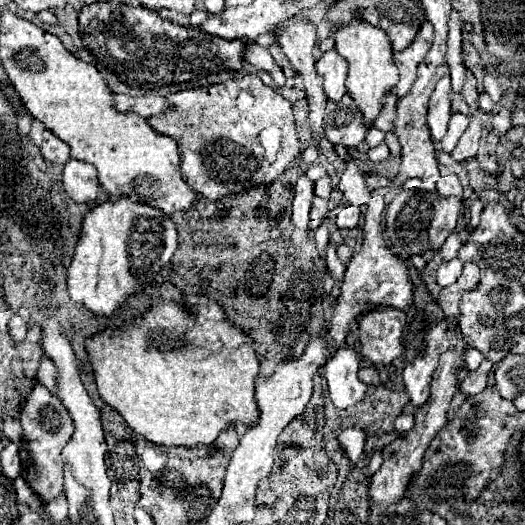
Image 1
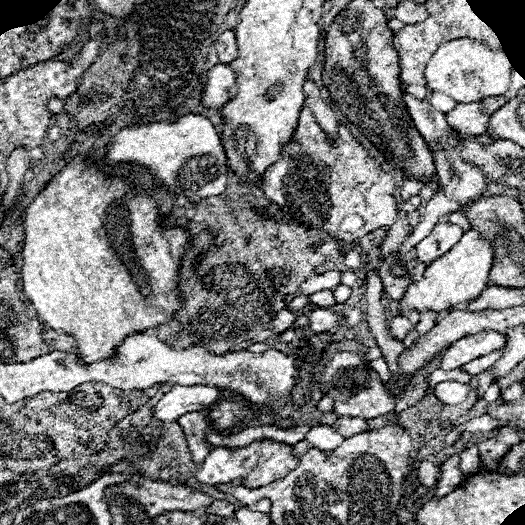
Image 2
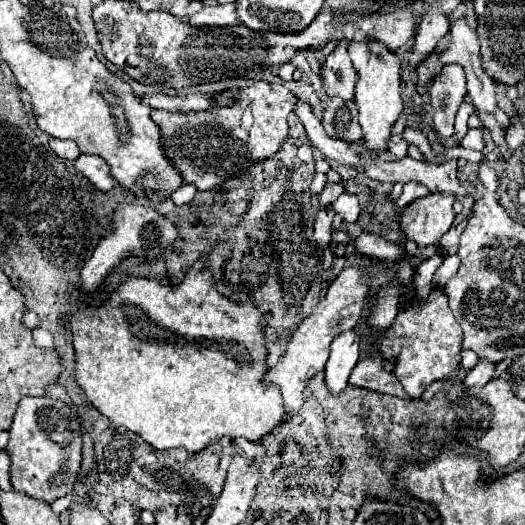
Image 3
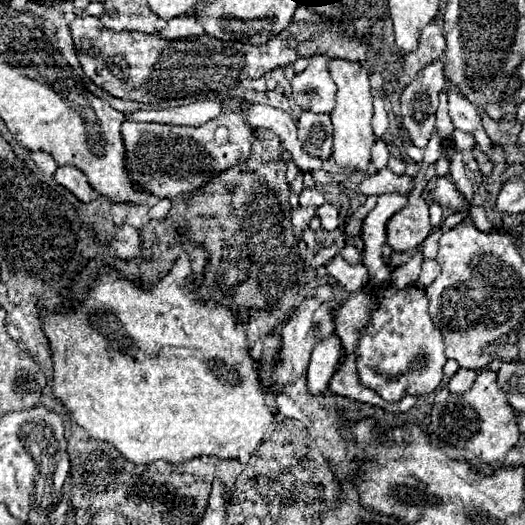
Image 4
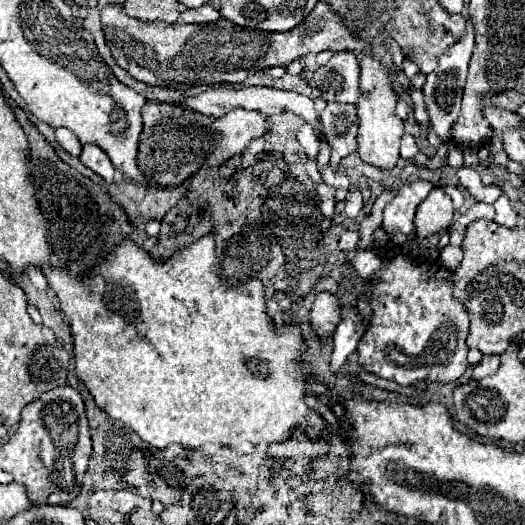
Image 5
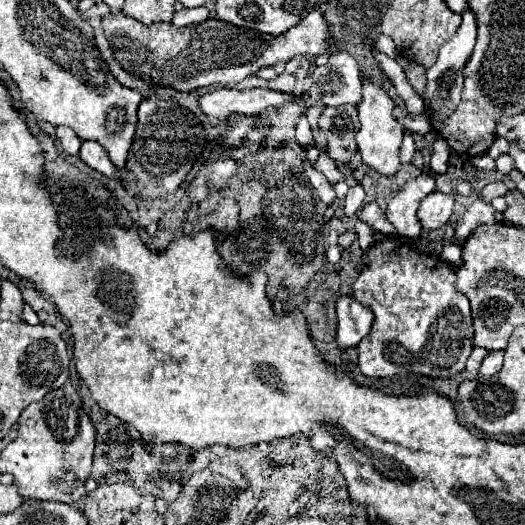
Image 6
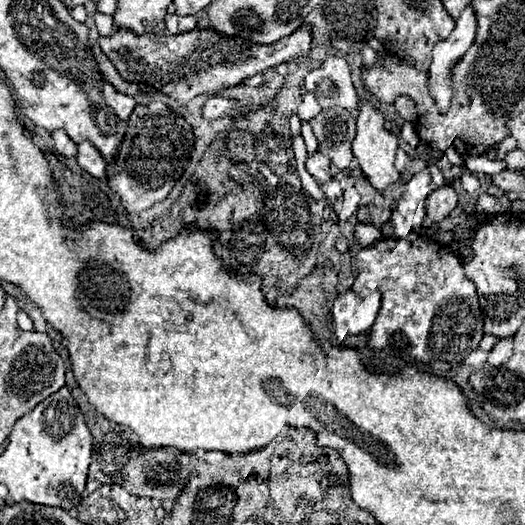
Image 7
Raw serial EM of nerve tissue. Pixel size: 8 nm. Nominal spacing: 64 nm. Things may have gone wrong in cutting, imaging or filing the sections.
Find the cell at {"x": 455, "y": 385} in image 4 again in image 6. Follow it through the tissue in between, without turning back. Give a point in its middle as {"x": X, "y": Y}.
{"x": 493, "y": 362}

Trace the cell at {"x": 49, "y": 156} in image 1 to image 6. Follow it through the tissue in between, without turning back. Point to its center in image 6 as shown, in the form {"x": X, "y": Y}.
{"x": 71, "y": 144}

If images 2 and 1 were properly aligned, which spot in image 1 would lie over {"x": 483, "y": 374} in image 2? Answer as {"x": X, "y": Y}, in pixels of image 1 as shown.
{"x": 469, "y": 107}

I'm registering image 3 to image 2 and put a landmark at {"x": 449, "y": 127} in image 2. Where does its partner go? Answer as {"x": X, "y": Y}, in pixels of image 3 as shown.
{"x": 248, "y": 2}

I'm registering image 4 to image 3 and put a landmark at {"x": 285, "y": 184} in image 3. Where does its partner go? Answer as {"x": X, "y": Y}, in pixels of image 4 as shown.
{"x": 261, "y": 196}

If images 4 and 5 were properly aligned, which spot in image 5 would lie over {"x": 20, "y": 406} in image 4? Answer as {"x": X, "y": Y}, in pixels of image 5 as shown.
{"x": 40, "y": 390}

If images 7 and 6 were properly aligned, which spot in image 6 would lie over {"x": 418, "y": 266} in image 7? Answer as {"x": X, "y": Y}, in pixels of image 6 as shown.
{"x": 414, "y": 273}

